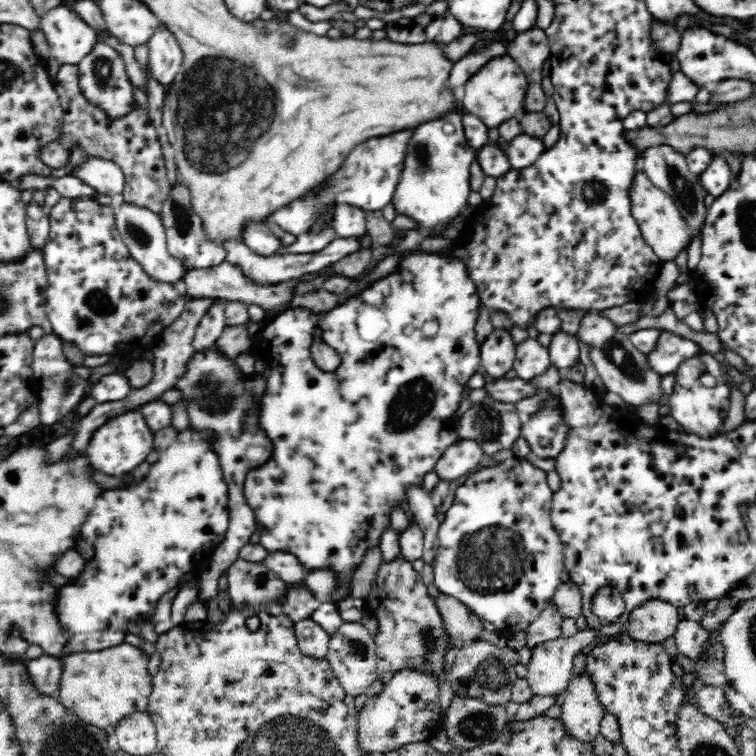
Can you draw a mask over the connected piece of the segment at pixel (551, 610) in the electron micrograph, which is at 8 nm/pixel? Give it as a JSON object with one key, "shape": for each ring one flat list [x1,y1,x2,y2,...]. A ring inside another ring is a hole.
{"shape":[[550,601,536,617,536,620,525,630,527,648,532,650,542,642,564,638,561,629,562,621,562,615,560,615,553,602]]}

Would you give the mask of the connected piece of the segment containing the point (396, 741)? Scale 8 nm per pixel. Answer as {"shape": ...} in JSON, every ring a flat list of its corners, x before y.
{"shape":[[413,666,398,670,377,695,370,697,366,706,359,710,359,746,368,754,384,753,405,744,428,740,444,729,444,709,440,702,441,687,438,675,422,672]]}

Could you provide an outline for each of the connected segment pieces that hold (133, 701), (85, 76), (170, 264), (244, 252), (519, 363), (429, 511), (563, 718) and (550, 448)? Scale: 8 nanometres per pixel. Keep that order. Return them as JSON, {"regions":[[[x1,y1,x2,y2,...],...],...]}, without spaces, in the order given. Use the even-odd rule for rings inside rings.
{"regions":[[[127,643,100,651,83,651,62,656,61,676,55,695,72,713,88,724,104,729,116,725,133,712,145,712,152,692,152,675,148,673,149,656]],[[99,41,93,50,84,56,77,68,80,89,82,89,84,96,88,97,88,101,103,108,112,118,124,116,132,110,135,104,134,85,127,75,126,62,122,59,122,55,116,51,116,48]],[[124,201,115,213,115,221,129,253,143,266,144,272,160,282,176,284,182,280,187,266,169,253,166,246,166,233,159,214]],[[364,232,362,236,352,236,352,238,336,238,326,248,318,252,304,253,304,254,290,254,260,256,256,254,246,243,228,241,223,243,223,247,227,250,227,261,230,264,238,265,242,269,244,276,256,284,280,284,280,282,288,282,289,280,296,280,302,275,318,273,324,268,342,260,349,254,358,253,361,249,363,240,369,236,369,232]],[[528,337,517,344,513,369,518,377,532,380,536,375,544,374,550,365,549,350,536,339]],[[424,485,412,487,407,492,408,505,413,513,415,521,422,530,424,539,423,555,421,559,425,564,432,564,438,550,438,534,440,522,438,522,435,505,432,502,431,494]],[[586,670,580,674,573,673,558,705,561,708,559,719,568,738,592,743,599,735,600,722,606,712,596,698]],[[560,395,550,396,540,402,532,417,521,425,521,435,529,441,533,454,540,458,552,458,564,450,569,433]]]}

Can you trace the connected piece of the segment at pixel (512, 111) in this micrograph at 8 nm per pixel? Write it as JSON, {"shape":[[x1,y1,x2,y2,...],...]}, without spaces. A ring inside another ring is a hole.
{"shape":[[509,55,494,57,482,66,464,86,464,113,476,115,489,129,499,127,510,117,523,114,522,107,528,81,520,66]]}

